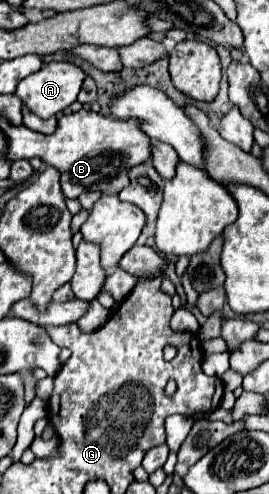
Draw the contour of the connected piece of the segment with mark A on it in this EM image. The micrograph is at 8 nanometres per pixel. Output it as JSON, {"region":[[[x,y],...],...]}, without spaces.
{"region":[[[51,61],[43,65],[39,71],[35,71],[33,75],[27,75],[25,79],[21,79],[21,83],[17,85],[17,95],[23,101],[23,105],[29,107],[35,115],[39,115],[41,119],[49,119],[77,99],[83,79],[85,79],[85,73],[77,65],[69,61]]]}

